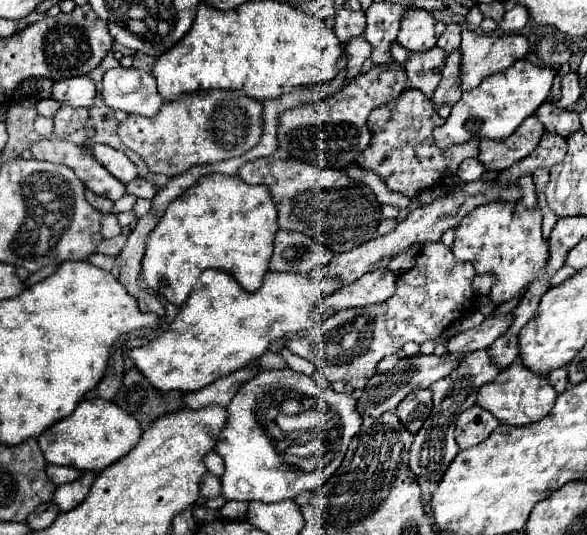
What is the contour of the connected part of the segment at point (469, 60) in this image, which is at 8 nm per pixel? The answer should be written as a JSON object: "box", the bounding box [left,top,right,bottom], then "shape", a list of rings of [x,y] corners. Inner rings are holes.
{"box":[461,30,531,90],"shape":[[[463,30],[463,40],[461,40],[461,56],[463,56],[463,64],[461,64],[461,90],[473,90],[477,88],[483,78],[497,74],[509,66],[513,66],[517,60],[525,58],[527,52],[531,50],[529,40],[523,34],[507,34],[507,36],[497,36],[497,34],[477,34],[473,30]]]}

